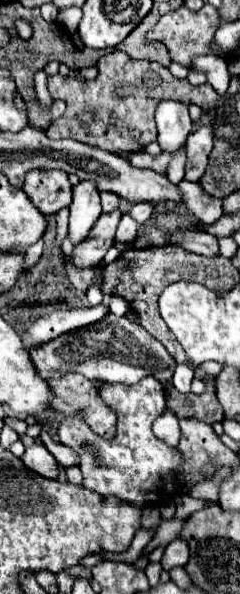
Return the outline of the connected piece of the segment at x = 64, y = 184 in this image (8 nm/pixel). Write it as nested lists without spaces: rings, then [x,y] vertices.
[[[60,170],[28,172],[22,190],[44,216],[56,214],[60,208],[66,208],[72,202],[72,184],[68,182],[68,174]]]

